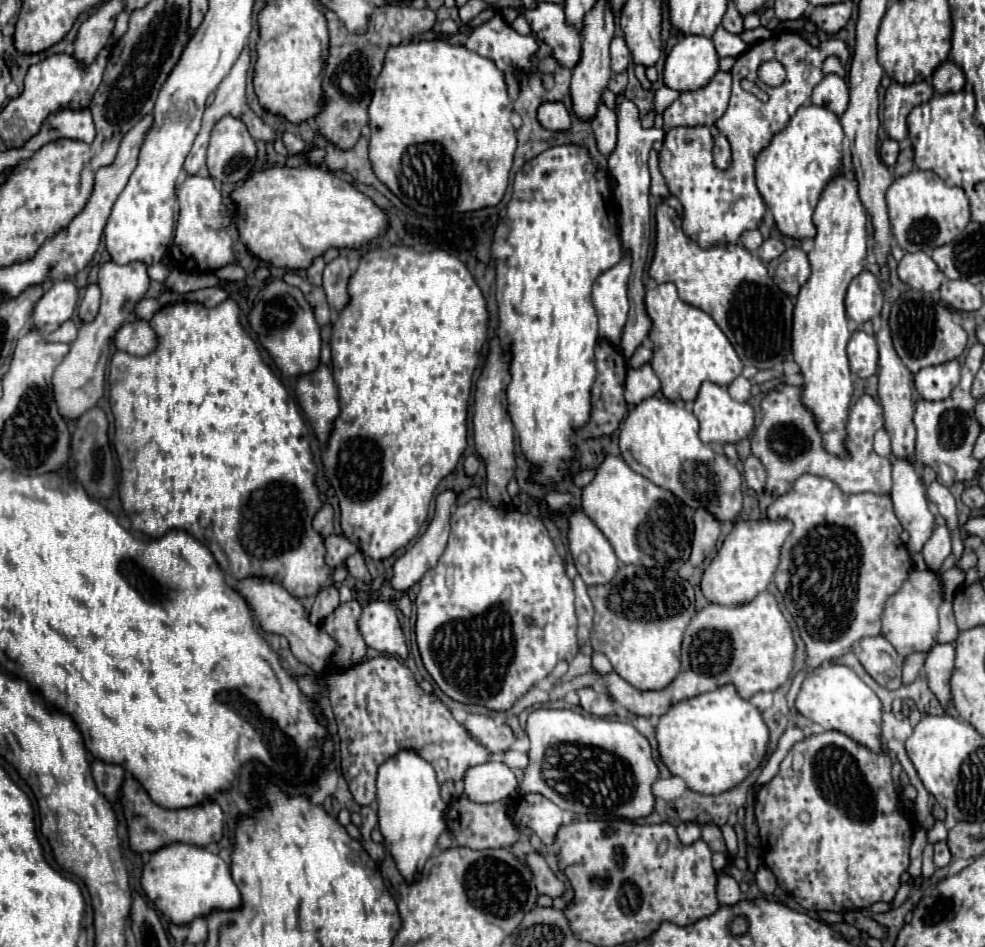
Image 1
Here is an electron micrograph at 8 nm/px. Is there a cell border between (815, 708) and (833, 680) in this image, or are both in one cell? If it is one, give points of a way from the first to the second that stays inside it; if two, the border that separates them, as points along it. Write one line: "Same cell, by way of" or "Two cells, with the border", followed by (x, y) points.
Same cell, by way of (825, 696)

